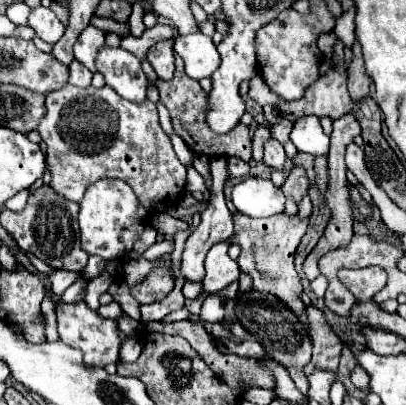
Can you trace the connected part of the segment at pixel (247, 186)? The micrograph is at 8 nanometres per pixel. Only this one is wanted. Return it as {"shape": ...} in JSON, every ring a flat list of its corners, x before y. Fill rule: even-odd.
{"shape":[[245,177,233,187,233,205,249,217,273,217,283,211,285,197,269,179]]}

